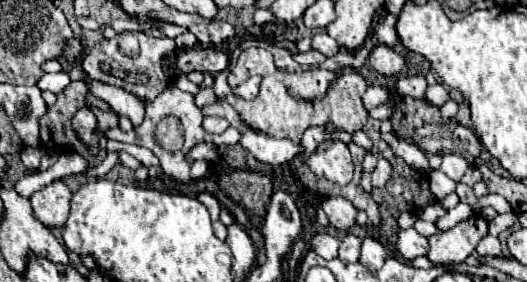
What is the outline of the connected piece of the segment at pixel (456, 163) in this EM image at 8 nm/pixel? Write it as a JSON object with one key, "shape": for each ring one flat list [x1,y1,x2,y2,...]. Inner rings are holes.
{"shape":[[449,153,449,155,443,155,443,165,441,165,441,171,453,179,453,181,461,181,461,177,465,175,469,163,461,157,461,155,455,155,455,153]]}

